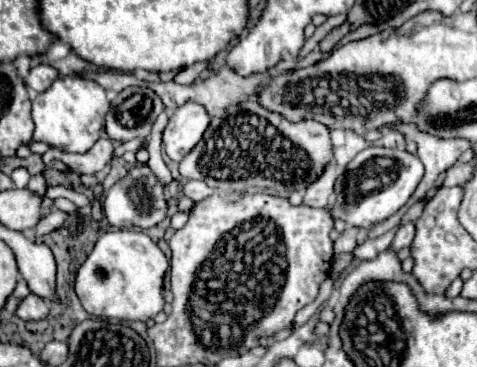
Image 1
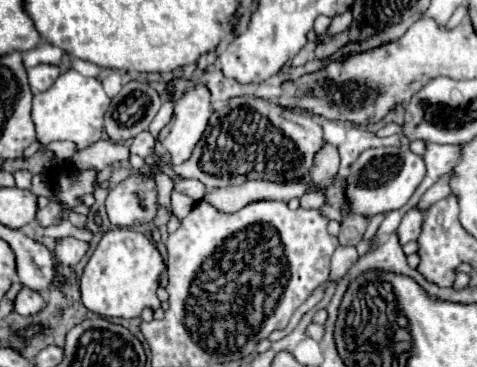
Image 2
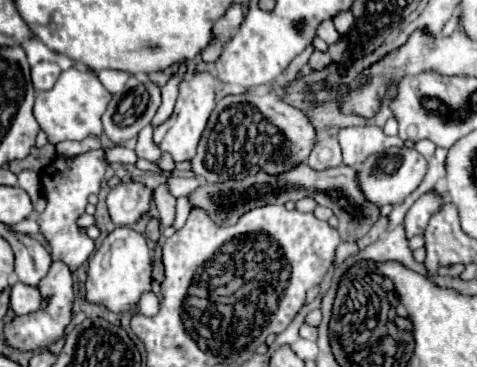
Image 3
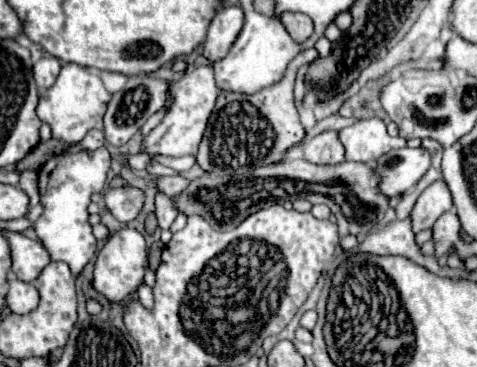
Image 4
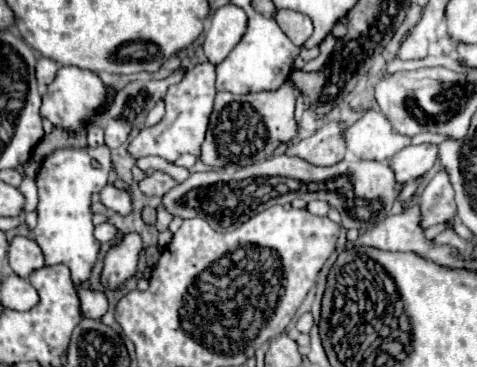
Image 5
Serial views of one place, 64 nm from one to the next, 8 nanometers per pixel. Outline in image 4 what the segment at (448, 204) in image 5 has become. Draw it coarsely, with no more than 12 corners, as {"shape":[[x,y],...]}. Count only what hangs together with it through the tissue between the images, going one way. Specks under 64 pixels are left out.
{"shape":[[438,180],[410,212],[414,234],[452,210],[448,186]]}

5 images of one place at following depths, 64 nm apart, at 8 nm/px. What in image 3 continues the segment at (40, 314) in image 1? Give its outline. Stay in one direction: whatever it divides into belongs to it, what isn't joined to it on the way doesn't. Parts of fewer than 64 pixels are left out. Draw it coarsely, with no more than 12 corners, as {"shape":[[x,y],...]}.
{"shape":[[14,284],[10,308],[18,314],[32,314],[42,308],[40,290]]}

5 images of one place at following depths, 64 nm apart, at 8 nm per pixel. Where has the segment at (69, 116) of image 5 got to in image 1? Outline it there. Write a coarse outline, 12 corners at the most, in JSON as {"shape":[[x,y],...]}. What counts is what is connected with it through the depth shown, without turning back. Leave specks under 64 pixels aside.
{"shape":[[56,80],[32,100],[32,140],[86,154],[110,102],[96,82]]}

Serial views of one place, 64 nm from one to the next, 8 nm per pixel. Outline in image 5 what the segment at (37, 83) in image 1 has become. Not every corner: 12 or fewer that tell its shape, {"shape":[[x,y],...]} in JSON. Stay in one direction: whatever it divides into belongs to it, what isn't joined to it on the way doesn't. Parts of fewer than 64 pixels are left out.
{"shape":[[40,58],[36,78],[40,88],[52,84],[58,72],[54,60]]}

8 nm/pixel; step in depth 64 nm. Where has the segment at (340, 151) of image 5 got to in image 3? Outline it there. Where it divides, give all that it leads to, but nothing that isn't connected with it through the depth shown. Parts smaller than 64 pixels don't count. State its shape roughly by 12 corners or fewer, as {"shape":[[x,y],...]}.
{"shape":[[318,138],[308,158],[312,170],[342,164],[338,142]]}

